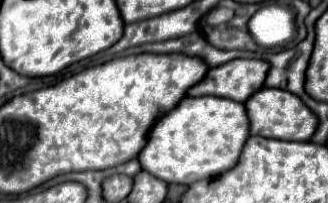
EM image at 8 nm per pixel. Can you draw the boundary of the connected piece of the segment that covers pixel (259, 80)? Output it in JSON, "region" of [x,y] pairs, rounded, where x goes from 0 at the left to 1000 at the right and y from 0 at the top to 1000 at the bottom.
{"region":[[[710,296],[686,325],[643,335],[613,414],[576,443],[576,473],[674,473],[716,502],[753,502],[784,443],[802,433],[820,355],[808,296]]]}

